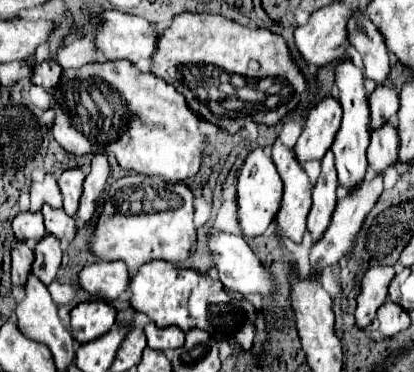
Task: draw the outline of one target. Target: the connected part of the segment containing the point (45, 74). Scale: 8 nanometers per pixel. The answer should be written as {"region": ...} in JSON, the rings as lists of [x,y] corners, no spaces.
{"region":[[[43,61],[35,65],[35,75],[33,75],[33,85],[39,85],[43,89],[53,89],[59,85],[59,79],[63,75],[63,69],[55,61]]]}

